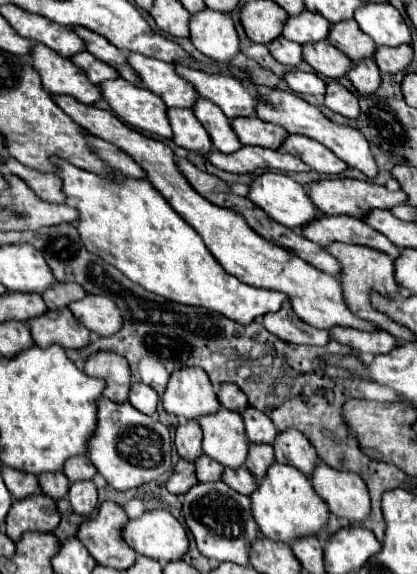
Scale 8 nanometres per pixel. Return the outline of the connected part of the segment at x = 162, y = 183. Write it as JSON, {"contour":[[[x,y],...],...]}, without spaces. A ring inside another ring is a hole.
{"contour":[[[53,96],[53,100],[81,128],[115,144],[125,154],[129,154],[145,170],[147,180],[153,182],[153,186],[163,194],[163,198],[171,204],[171,208],[205,240],[205,246],[211,250],[215,260],[229,274],[237,276],[241,282],[251,284],[255,288],[269,288],[269,290],[285,292],[289,296],[293,312],[301,320],[305,320],[307,324],[311,324],[315,328],[323,328],[323,330],[329,330],[333,326],[351,326],[351,328],[359,328],[359,330],[373,328],[371,322],[361,320],[349,312],[349,308],[345,306],[345,300],[343,300],[339,278],[329,276],[329,274],[313,268],[299,256],[283,250],[281,246],[267,242],[263,236],[259,236],[255,230],[251,230],[251,226],[239,212],[219,208],[219,206],[211,204],[209,200],[205,200],[199,192],[195,192],[193,186],[189,184],[189,180],[181,174],[181,170],[175,162],[173,150],[165,142],[129,128],[109,110],[99,110],[95,106],[87,106],[71,96]]]}

